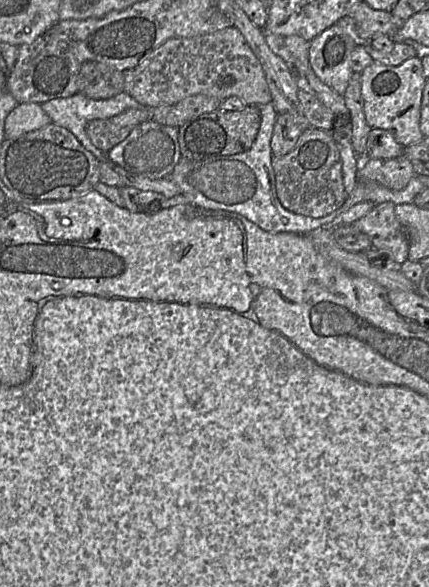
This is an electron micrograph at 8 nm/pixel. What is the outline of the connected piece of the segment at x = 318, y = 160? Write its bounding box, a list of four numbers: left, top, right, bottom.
[273,128,348,218]

